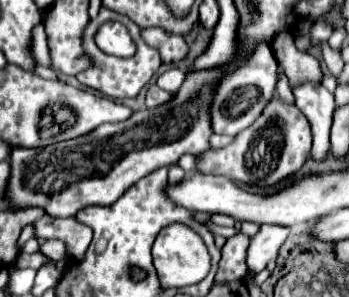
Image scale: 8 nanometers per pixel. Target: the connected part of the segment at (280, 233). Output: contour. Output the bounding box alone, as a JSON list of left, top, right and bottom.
[248,225,290,273]

